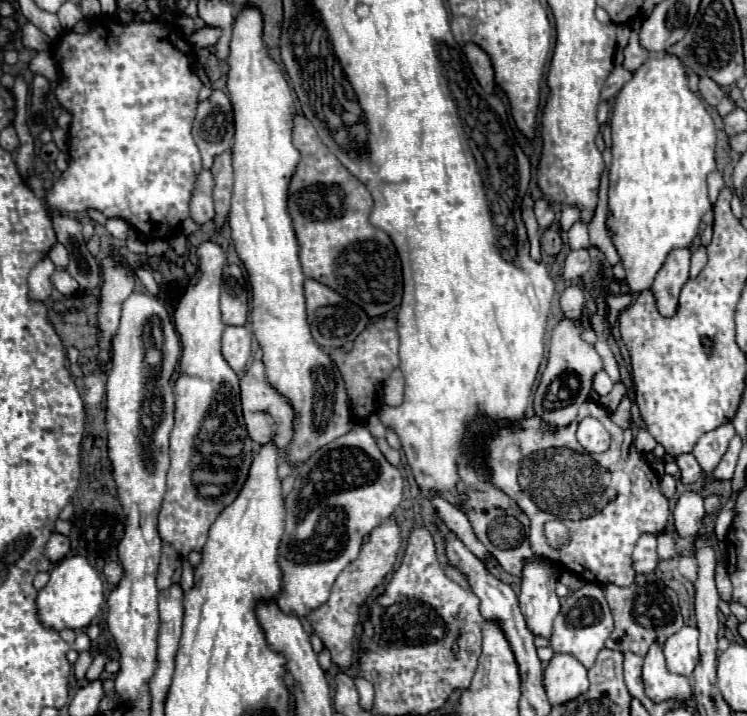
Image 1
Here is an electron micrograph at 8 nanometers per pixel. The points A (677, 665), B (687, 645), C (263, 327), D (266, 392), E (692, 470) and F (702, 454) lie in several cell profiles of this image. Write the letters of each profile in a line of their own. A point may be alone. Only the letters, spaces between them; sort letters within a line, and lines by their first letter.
A B
C
D
E
F

